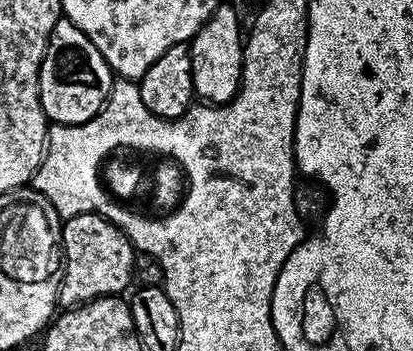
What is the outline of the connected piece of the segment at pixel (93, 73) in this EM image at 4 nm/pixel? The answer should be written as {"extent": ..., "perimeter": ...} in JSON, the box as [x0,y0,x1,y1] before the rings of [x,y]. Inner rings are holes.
{"extent":[40,18,115,124],"perimeter":[[[60,18],[40,66],[40,106],[47,121],[56,124],[88,122],[106,104],[115,79],[100,50],[92,46],[90,39],[71,20]]]}

